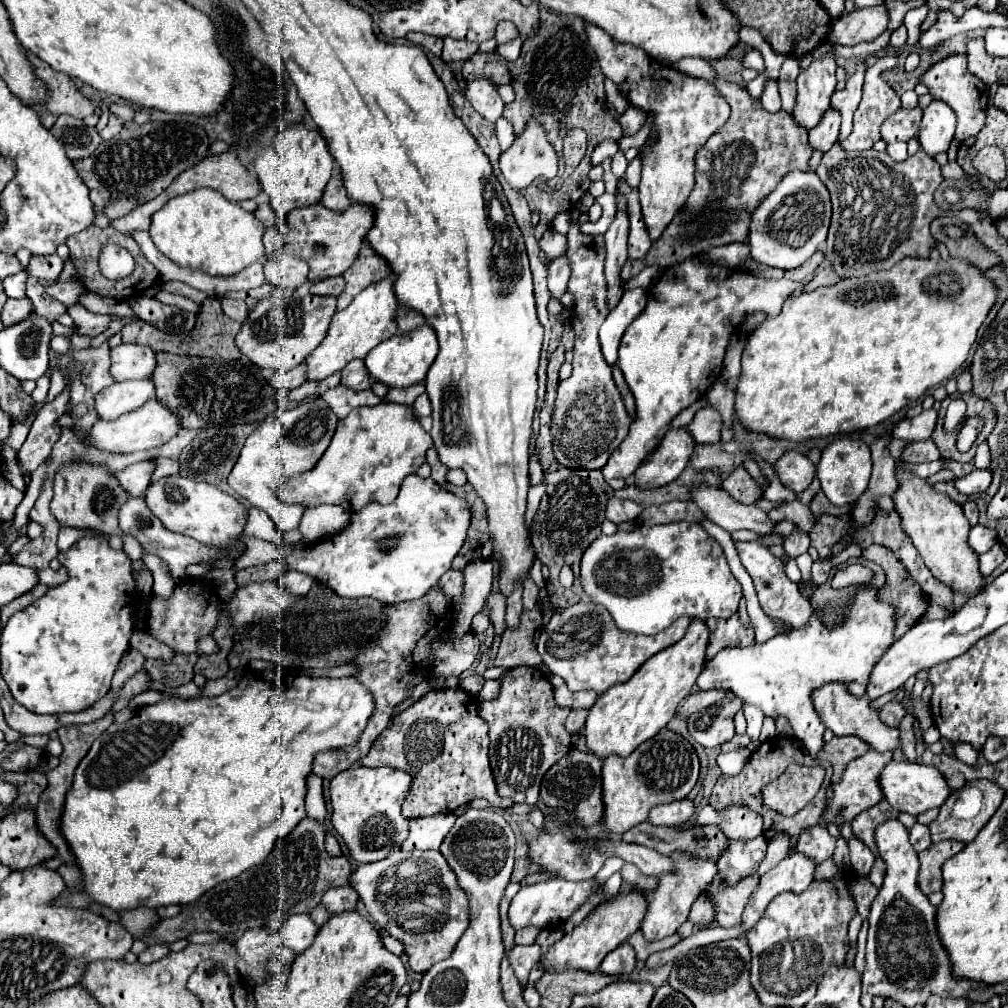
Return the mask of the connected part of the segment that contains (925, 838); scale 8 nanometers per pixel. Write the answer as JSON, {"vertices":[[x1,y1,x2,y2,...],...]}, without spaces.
{"vertices":[[916,822,916,824,912,826,912,830,910,830,910,842,912,842,912,846,914,846,914,850,916,850,916,852,926,850,926,848,932,844,928,826,924,826,924,824,918,824,918,822]]}

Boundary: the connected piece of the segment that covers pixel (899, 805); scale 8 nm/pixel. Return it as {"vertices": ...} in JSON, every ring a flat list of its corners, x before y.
{"vertices":[[892,760,880,774,880,786,884,790,886,800,894,810,908,812,912,816,918,816,930,808,940,808,946,798,950,796,950,786,946,778,934,768,926,764,906,762,906,760]]}

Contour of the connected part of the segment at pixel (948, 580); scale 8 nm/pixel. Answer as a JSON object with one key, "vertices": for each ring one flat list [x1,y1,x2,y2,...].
{"vertices":[[896,472,900,488,894,494,896,512,902,518,904,532,912,538,916,550,920,552,924,564,932,572,932,576,946,584,954,594,962,594,966,598,974,598,974,594,982,594,986,586,986,578,978,568,978,554,970,550,968,530,970,524,962,514,960,504,950,500,946,494,934,492,926,480,916,478,908,472]]}

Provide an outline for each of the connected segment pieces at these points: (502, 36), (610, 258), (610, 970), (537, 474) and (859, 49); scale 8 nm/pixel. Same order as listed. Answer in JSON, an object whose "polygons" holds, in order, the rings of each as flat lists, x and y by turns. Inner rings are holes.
{"polygons":[[[500,22,496,28,496,42,506,44,514,38,518,38,518,28,512,22]],[[616,194,618,198,618,212,614,222,610,224,610,228,604,234,604,242,606,242,606,262,604,262,604,274,606,274,606,304,612,310,624,288,622,288,622,280,620,280,620,268,626,262,628,254,626,254,626,240,628,240,628,214,626,214,626,200,624,196]],[[624,942,622,946,618,946,616,950,612,950,604,962,600,964,600,972,606,976,632,976,632,972,636,970,636,954,632,950,632,946,628,942]],[[532,448,532,456,530,456,530,478,532,478,532,484,538,484,542,480,542,466,538,462,538,456,536,456,536,448]],[[886,30,882,33,880,38,876,38,874,42,862,42,854,48,848,48,848,46,838,46,834,52,836,56,844,56,844,58,868,58,872,56,874,52,882,50,886,44,889,43,890,34]]]}

